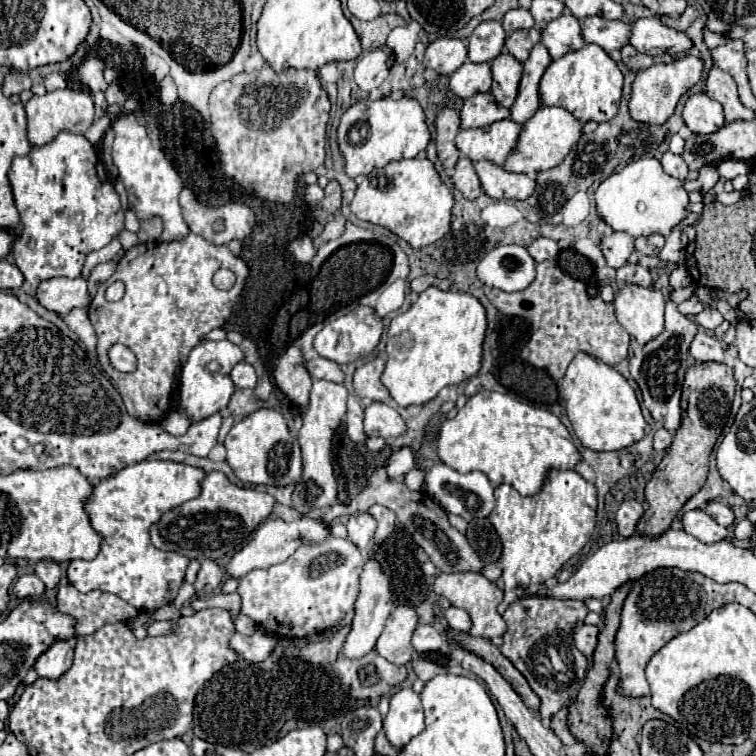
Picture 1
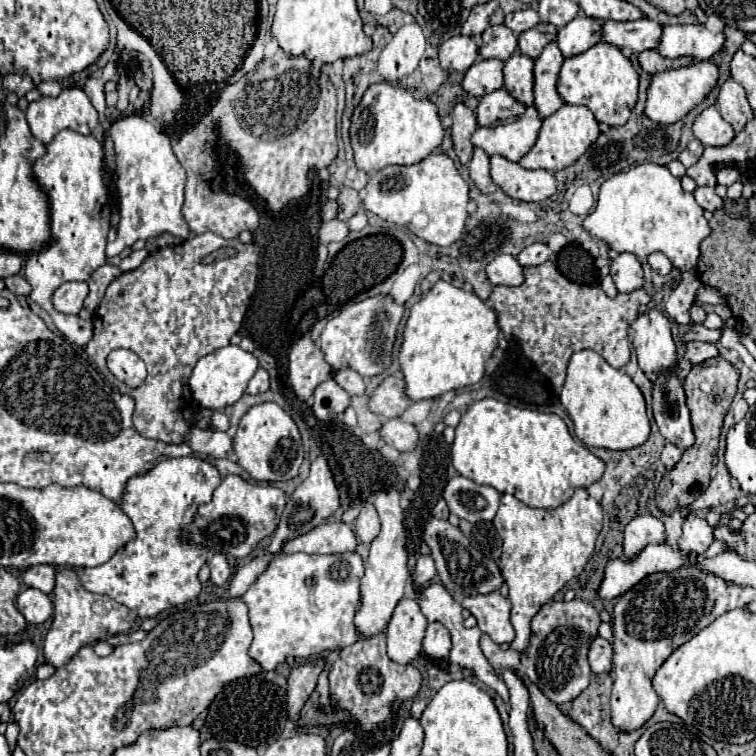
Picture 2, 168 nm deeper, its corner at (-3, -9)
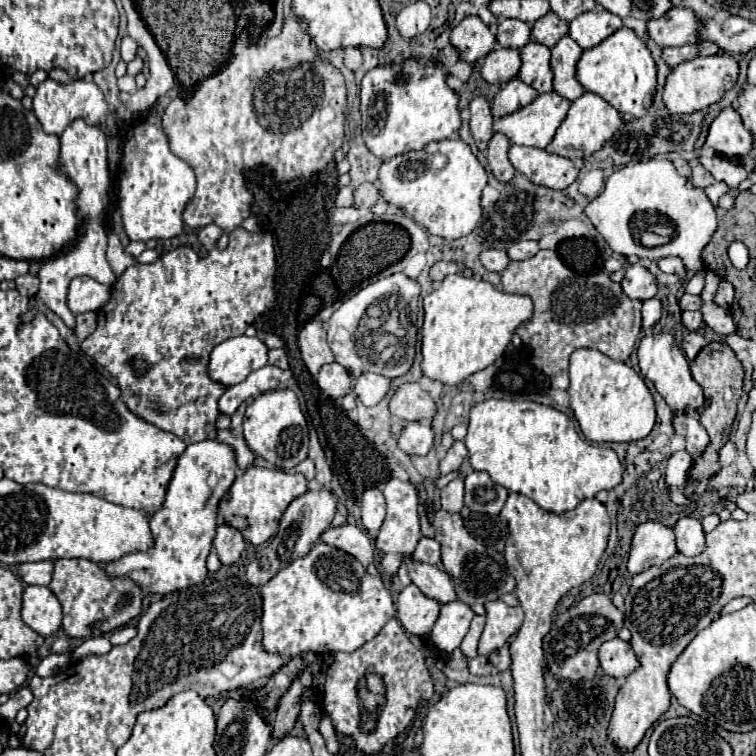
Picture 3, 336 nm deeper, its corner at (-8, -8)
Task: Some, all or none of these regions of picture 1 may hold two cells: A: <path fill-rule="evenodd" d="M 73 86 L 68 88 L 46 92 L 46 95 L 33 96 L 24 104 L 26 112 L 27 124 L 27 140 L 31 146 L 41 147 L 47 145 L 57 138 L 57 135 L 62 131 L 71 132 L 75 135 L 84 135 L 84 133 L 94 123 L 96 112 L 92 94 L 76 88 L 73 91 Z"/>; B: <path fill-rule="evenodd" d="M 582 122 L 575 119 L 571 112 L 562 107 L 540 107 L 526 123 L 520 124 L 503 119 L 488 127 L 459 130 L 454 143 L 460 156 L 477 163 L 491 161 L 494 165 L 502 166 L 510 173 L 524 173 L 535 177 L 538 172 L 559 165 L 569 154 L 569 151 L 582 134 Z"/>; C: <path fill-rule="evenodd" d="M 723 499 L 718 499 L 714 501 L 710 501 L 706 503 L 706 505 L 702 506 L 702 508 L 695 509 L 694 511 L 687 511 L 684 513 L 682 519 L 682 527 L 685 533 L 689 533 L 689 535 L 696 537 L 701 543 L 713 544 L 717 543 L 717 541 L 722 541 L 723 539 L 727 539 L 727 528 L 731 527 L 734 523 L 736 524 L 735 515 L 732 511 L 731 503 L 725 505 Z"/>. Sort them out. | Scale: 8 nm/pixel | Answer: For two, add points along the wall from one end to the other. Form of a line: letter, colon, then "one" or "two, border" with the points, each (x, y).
A: one
B: two, border (522, 124), (516, 138), (516, 143), (506, 156), (503, 165)
C: two, border (701, 509), (717, 522), (727, 527)

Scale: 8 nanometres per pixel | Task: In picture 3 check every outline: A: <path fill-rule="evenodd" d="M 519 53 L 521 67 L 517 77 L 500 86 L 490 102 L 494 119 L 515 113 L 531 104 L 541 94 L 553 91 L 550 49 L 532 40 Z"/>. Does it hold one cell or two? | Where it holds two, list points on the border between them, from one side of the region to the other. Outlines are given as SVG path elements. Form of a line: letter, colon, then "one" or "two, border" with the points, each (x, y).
A: two, border (516, 77), (529, 85), (538, 95)

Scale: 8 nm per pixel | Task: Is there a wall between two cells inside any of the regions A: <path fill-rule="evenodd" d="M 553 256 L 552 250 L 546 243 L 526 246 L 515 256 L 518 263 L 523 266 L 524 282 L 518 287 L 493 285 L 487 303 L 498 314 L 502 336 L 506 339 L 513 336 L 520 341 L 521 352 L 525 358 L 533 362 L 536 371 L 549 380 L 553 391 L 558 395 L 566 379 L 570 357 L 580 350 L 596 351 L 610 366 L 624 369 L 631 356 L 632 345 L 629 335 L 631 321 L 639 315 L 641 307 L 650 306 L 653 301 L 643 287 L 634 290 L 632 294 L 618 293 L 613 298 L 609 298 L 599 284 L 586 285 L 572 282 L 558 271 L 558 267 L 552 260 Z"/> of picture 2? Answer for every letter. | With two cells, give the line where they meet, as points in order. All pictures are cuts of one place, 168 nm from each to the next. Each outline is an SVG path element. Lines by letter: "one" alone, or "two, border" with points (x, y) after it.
A: two, border (551, 259), (549, 258), (537, 265), (523, 267)

